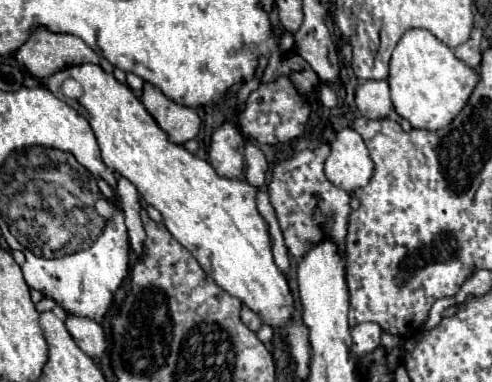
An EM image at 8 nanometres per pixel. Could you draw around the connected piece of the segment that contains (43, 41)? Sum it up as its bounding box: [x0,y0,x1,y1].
[16,26,114,80]

